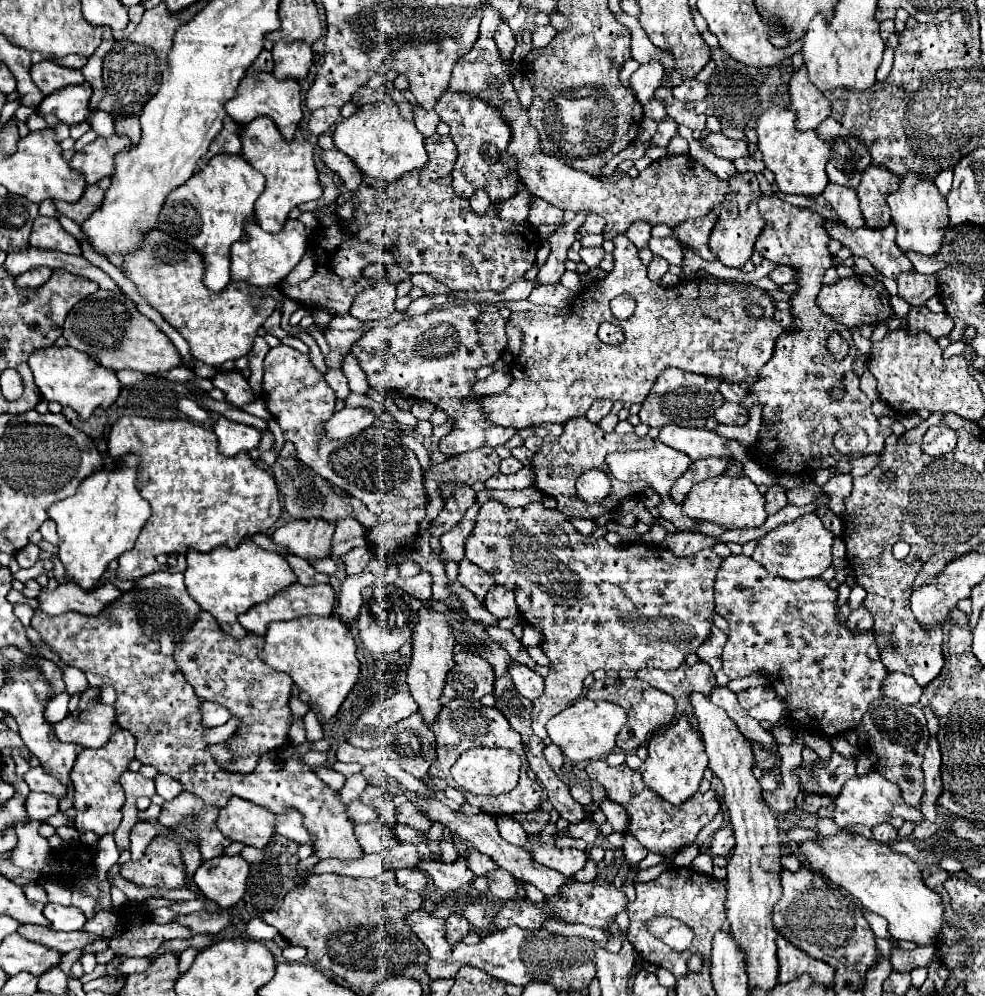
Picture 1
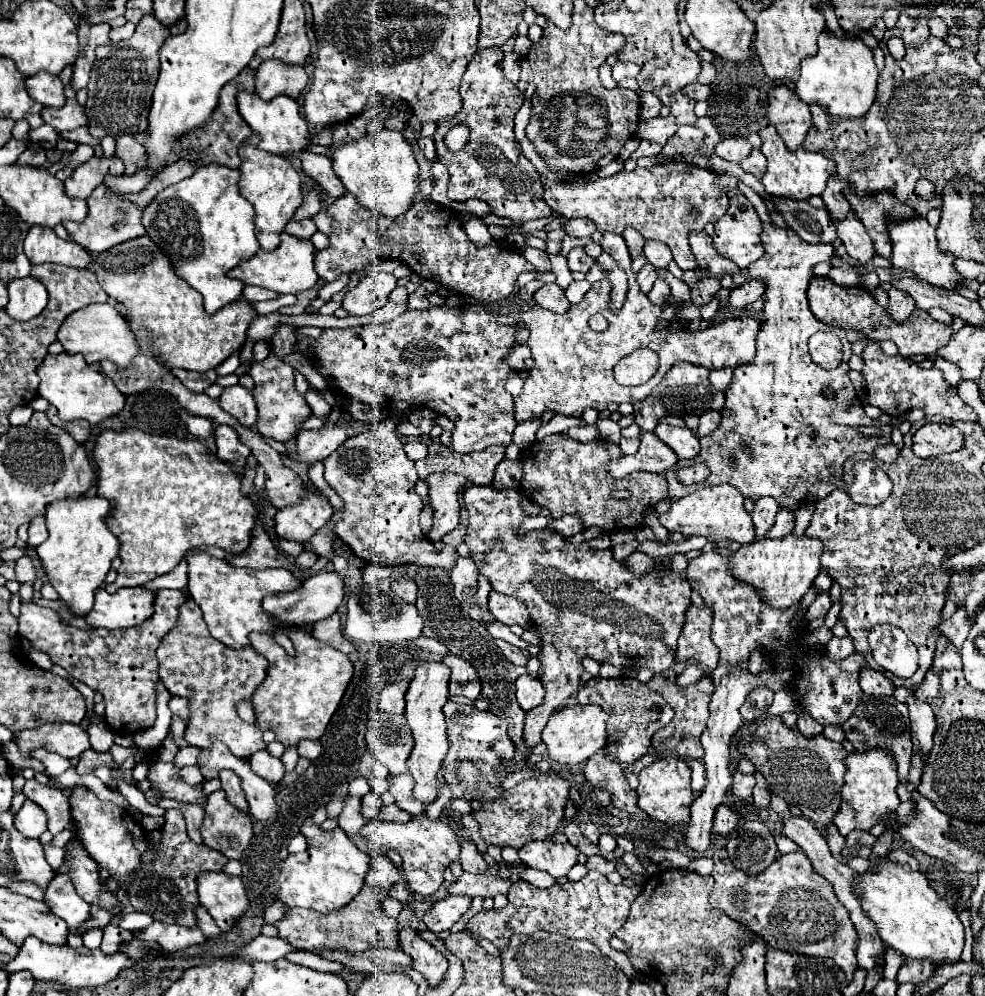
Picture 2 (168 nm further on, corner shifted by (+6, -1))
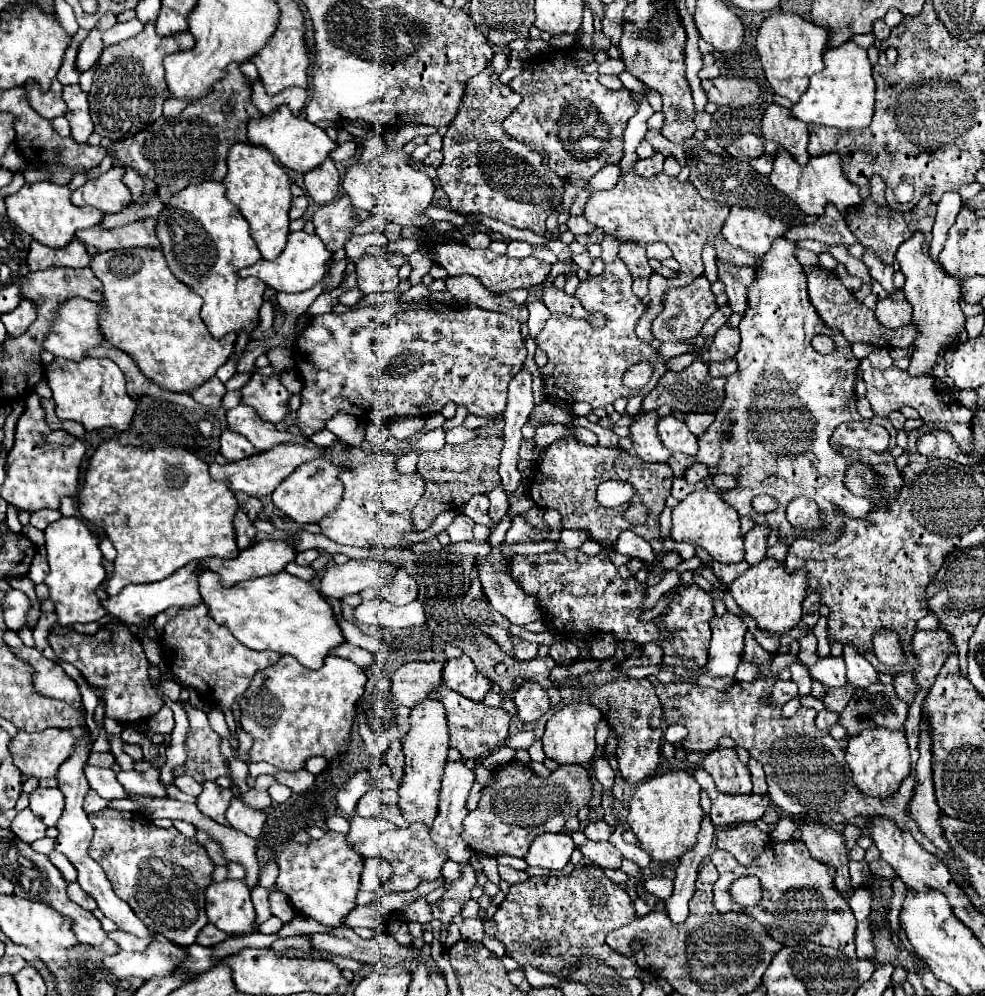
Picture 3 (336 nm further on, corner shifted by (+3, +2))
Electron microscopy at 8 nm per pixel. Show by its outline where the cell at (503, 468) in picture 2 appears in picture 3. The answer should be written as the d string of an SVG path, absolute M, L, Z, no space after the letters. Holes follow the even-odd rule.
M502 484L496 486L496 488L488 494L488 498L490 498L490 516L492 516L492 520L500 522L502 516L506 514L506 510L508 510L508 494L504 492Z

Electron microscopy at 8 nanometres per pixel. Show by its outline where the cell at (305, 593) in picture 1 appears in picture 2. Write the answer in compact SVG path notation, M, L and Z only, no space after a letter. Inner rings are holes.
M319 571L317 575L309 577L307 581L303 581L303 585L291 593L279 593L279 595L269 595L265 601L263 601L263 607L265 611L269 611L269 615L277 617L279 621L285 621L285 623L295 623L295 625L311 625L311 623L317 623L329 615L333 615L337 611L337 607L341 605L343 601L343 591L345 583L343 579L339 577L339 573L335 571Z

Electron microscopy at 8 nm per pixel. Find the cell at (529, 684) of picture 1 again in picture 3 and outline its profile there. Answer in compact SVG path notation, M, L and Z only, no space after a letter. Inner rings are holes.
M524 682L514 692L514 702L518 706L518 718L522 722L536 722L550 708L546 688L542 688L536 682Z

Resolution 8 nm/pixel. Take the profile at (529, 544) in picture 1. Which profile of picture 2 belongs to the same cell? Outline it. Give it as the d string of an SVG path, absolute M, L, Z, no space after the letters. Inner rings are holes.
M473 485L463 493L463 503L469 513L465 543L469 545L471 557L475 559L479 571L491 581L495 591L521 599L527 605L527 611L531 613L537 631L541 633L543 649L539 653L539 659L543 669L541 683L545 687L545 701L543 705L527 713L523 741L529 749L541 743L541 731L545 729L549 717L559 707L563 707L571 695L579 691L583 657L593 657L597 663L611 663L627 669L647 667L655 673L663 673L673 665L677 639L685 623L685 611L691 605L691 587L685 579L685 573L651 571L645 573L645 577L637 577L625 565L613 559L611 549L597 551L591 549L587 543L565 543L565 537L551 531L519 533L517 527L525 519L519 489L497 491L491 485Z

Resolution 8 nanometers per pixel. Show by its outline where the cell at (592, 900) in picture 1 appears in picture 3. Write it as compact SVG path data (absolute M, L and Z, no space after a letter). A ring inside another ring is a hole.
M592 866L592 868L576 868L568 878L534 876L534 878L528 878L526 882L512 884L506 894L506 900L498 906L492 920L482 918L482 924L484 924L484 934L500 940L506 948L506 954L512 956L518 964L522 964L522 966L530 964L544 972L560 974L562 980L566 978L566 972L576 970L576 966L580 964L580 956L588 956L588 954L610 964L622 978L640 978L642 970L638 968L638 964L632 962L630 958L614 952L606 944L608 932L630 924L634 918L636 918L636 910L634 910L634 902L628 896L628 892L622 890L612 880L608 880L598 866ZM544 948L548 948L550 956L562 956L562 958L546 958L546 952L542 952Z

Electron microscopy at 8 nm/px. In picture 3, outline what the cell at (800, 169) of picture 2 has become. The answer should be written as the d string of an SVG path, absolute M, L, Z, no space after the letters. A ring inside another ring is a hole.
M778 148L776 156L774 156L774 170L768 176L772 186L776 186L778 190L782 190L790 200L794 200L798 204L800 210L804 210L806 214L824 214L824 206L828 202L836 204L838 210L844 214L850 206L856 206L862 202L858 188L854 184L850 184L840 168L840 156L836 154L822 154L822 156L812 156L804 166L798 164L790 152L786 152L784 148Z

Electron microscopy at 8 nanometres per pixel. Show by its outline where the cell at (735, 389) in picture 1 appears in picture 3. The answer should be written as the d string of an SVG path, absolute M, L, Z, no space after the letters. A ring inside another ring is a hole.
M722 360L722 362L716 362L716 364L710 364L710 374L714 378L728 378L730 374L736 372L736 360Z

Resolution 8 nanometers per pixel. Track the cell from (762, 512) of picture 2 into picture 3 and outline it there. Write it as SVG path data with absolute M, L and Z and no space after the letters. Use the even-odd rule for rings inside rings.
M756 524L744 538L744 550L746 550L746 556L744 560L748 564L756 564L760 562L764 556L766 556L766 540L768 540L768 534L770 534L770 528L766 524Z

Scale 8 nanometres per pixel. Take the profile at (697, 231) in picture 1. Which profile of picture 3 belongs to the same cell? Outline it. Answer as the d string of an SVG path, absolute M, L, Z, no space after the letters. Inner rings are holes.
M716 262L718 266L718 278L726 284L726 294L730 308L734 312L744 314L746 310L746 296L748 296L748 284L754 280L754 268L752 266L732 266L724 262Z

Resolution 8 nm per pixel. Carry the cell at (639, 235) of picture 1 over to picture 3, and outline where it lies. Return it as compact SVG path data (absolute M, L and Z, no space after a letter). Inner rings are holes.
M624 240L620 246L620 258L626 262L634 278L650 278L652 268L648 266L646 246L634 240Z

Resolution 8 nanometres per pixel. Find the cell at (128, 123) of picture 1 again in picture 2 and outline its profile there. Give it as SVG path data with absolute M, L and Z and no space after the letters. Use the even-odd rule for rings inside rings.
M121 135L117 139L117 157L125 163L125 175L137 173L139 169L147 167L145 147L139 145L131 135Z

